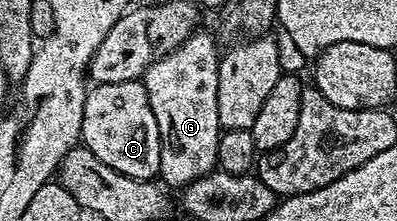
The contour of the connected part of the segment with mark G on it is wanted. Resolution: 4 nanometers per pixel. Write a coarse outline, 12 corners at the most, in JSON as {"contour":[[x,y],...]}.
{"contour":[[195,32],[145,69],[159,178],[215,170],[219,49]]}

